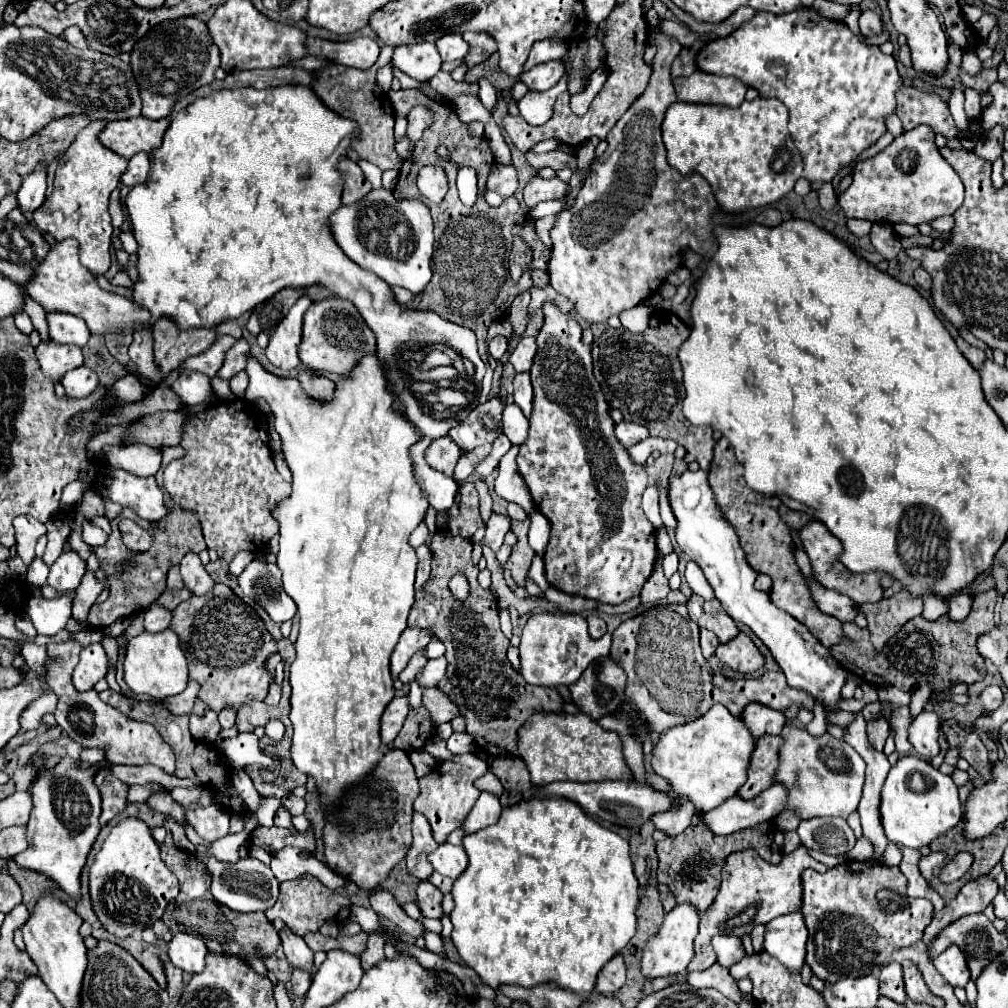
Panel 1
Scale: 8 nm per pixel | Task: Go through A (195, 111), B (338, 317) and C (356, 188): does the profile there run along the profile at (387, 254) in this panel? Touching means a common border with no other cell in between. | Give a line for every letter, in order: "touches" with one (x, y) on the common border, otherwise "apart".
A: touches (346, 253)
B: apart
C: touches (358, 200)

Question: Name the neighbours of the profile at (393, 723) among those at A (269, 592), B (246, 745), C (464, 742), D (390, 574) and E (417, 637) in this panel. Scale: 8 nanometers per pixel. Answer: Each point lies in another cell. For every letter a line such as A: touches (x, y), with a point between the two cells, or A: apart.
A: apart
B: apart
C: apart
D: touches (380, 721)
E: apart

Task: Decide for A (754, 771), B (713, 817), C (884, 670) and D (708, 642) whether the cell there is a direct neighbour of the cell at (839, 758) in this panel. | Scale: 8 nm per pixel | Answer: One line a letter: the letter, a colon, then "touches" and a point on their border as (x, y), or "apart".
A: touches (779, 756)
B: touches (785, 789)
C: apart
D: apart

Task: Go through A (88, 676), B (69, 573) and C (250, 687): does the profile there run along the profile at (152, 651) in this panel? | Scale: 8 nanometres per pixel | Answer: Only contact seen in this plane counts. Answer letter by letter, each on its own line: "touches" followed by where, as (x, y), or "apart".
A: apart
B: apart
C: touches (182, 650)

